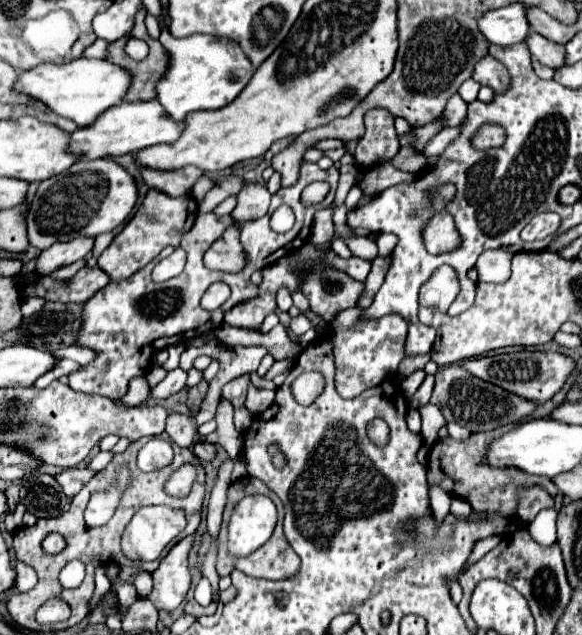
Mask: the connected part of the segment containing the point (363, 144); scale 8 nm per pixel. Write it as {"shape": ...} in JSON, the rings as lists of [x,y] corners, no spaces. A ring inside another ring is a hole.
{"shape":[[[370,109],[366,113],[366,133],[358,141],[354,157],[370,169],[378,159],[390,161],[398,153],[398,135],[394,129],[394,115],[388,109]]]}

